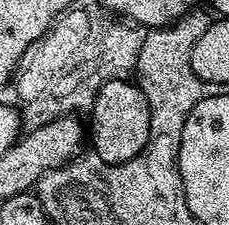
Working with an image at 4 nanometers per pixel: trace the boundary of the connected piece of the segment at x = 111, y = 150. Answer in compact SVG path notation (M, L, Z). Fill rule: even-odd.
M127 79L106 81L93 101L90 116L90 147L92 143L91 150L99 162L101 159L104 165L125 163L144 151L150 137L150 105L146 94L142 93L135 82Z

